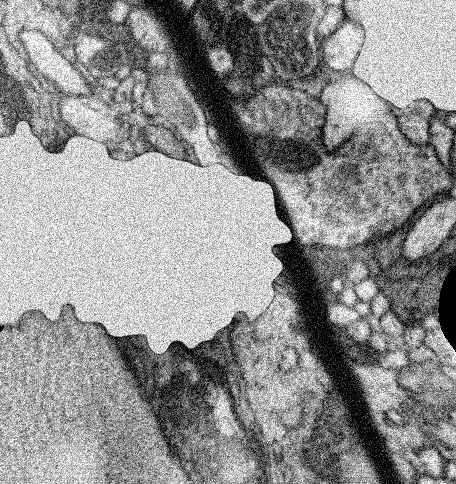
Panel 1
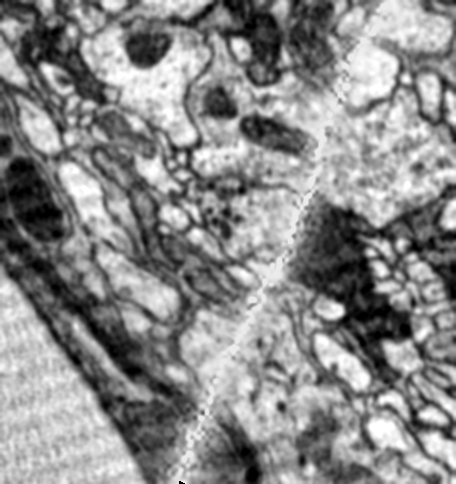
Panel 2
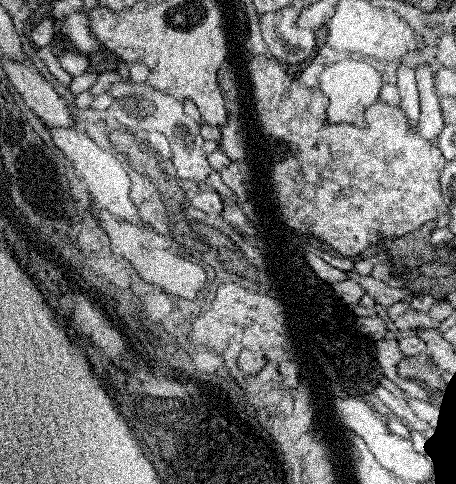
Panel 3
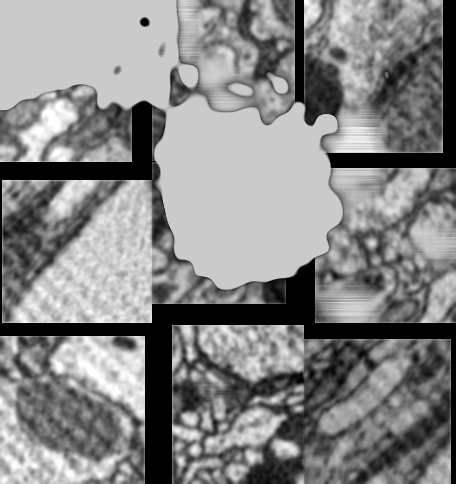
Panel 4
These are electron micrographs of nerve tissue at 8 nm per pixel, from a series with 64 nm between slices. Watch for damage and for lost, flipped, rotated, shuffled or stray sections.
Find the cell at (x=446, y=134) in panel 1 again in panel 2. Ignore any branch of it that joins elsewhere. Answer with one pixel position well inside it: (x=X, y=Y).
(x=454, y=113)

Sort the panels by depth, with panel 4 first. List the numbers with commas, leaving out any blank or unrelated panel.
4, 3, 2, 1

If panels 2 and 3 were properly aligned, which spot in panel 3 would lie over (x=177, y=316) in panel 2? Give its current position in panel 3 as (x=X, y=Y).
(x=211, y=299)

